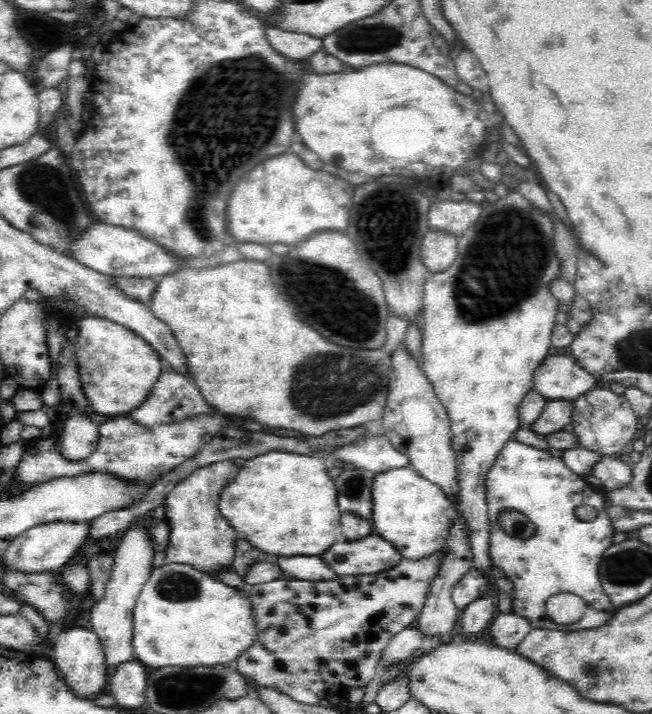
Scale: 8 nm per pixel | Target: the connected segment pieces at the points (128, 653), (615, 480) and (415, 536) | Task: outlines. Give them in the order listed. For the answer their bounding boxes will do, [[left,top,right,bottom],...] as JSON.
[[91,526,155,671],[591,456,633,490],[371,466,458,560]]

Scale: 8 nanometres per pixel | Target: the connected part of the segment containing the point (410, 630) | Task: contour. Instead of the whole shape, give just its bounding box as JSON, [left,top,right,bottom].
[381,625,424,666]

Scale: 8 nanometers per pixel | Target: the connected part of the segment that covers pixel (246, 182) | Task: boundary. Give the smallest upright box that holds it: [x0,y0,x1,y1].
[226,154,354,244]

